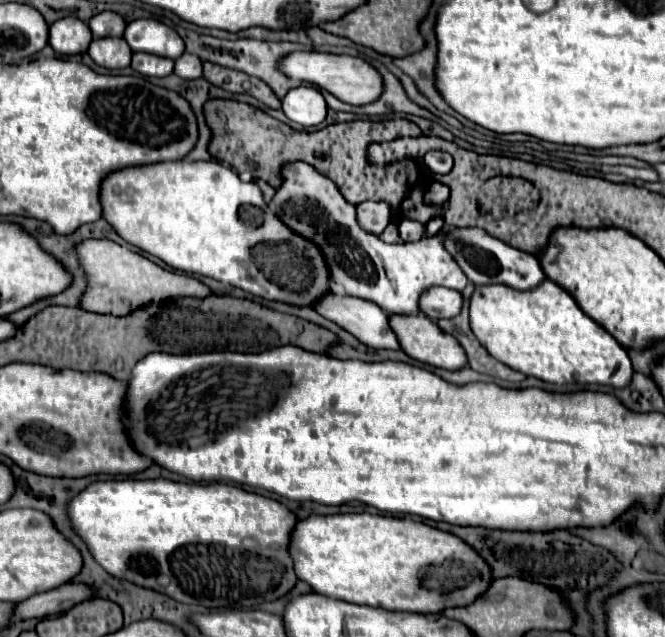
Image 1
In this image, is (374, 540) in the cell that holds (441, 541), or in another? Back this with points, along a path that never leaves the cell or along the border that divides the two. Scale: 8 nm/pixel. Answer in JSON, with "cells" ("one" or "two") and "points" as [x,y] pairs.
{"cells":"one","points":[[434,534],[393,529]]}

